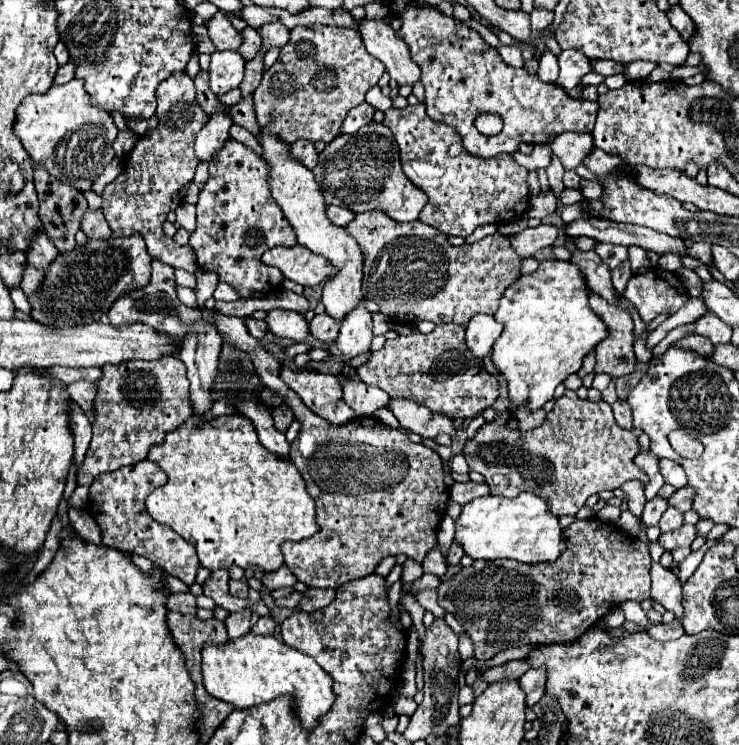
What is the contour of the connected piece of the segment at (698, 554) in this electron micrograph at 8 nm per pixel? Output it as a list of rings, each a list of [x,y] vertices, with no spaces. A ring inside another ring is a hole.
[[[715,538],[715,540],[707,540],[699,550],[695,550],[695,552],[691,552],[681,564],[679,564],[679,574],[677,574],[677,578],[679,578],[679,582],[681,582],[681,586],[691,578],[691,574],[697,570],[697,566],[699,566],[699,562],[703,560],[703,556],[705,556],[705,552],[711,548],[711,546],[715,546],[717,542],[719,542],[721,538]]]

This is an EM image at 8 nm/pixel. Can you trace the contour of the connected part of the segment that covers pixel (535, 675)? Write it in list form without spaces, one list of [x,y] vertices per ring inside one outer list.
[[[531,668],[527,674],[519,678],[519,684],[523,692],[527,694],[527,706],[533,708],[541,696],[545,694],[545,684],[547,684],[547,670],[545,668]]]

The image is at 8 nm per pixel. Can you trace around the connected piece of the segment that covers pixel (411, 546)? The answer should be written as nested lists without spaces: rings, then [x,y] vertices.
[[[215,314],[219,334],[249,354],[261,382],[281,394],[301,422],[301,432],[291,446],[291,462],[307,482],[317,504],[321,532],[311,540],[283,544],[285,564],[307,586],[333,588],[369,576],[385,556],[407,554],[423,564],[429,550],[437,546],[437,528],[447,512],[449,488],[443,482],[439,454],[407,438],[407,432],[393,430],[371,416],[333,426],[319,418],[279,378],[279,362],[267,352],[245,326],[245,320]]]

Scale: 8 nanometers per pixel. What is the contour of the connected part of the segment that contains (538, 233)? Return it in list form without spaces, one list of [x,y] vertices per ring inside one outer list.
[[[541,224],[535,230],[533,228],[525,228],[523,232],[511,236],[511,244],[515,246],[515,250],[519,254],[523,254],[523,258],[529,258],[529,256],[533,256],[533,252],[537,252],[537,250],[545,248],[547,244],[555,242],[557,236],[553,236],[553,232],[557,234],[557,228],[549,230],[549,226],[545,226],[545,224]]]

